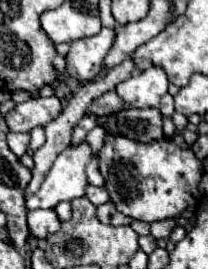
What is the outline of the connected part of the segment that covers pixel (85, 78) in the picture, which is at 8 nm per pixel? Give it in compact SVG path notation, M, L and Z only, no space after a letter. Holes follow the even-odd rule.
M102 28L96 36L80 38L70 42L70 52L66 54L66 74L78 82L90 82L98 76L102 62L114 44L114 30ZM72 68L78 76L72 76Z

